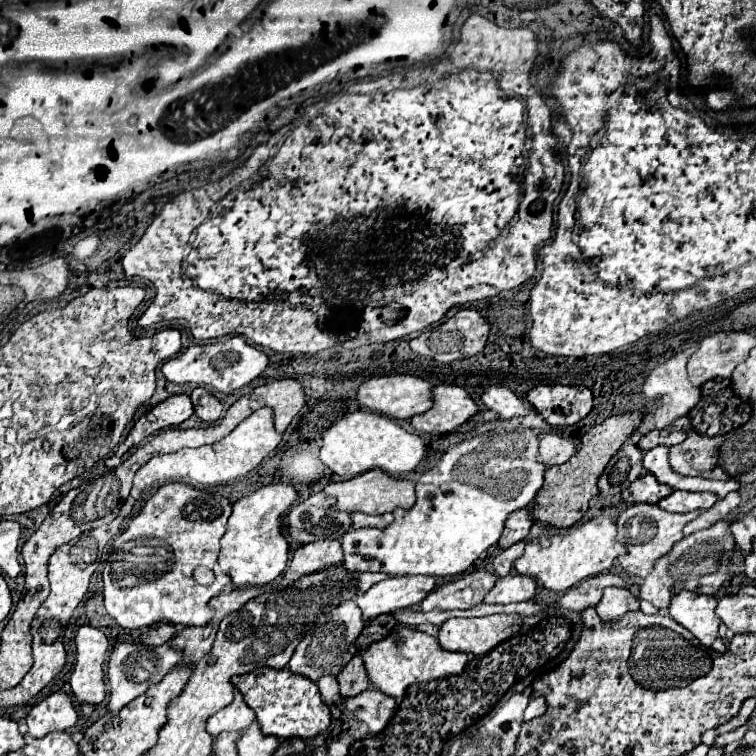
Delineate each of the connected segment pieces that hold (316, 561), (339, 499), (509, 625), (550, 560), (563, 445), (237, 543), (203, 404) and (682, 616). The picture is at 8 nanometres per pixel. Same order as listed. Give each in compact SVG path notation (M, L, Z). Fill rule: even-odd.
M316 540L312 544L302 544L294 550L284 578L294 582L304 574L322 570L330 564L342 562L342 546L338 540Z
M368 470L356 478L344 480L344 482L330 482L322 488L324 496L336 498L336 504L332 504L334 510L344 512L364 512L364 514L386 514L394 508L410 508L416 502L414 486L408 480L396 480L392 476L386 476L382 470Z
M494 614L484 618L450 618L440 626L438 642L444 650L482 656L496 644L516 636L522 628L518 614Z
M598 516L584 522L580 528L572 530L570 534L550 536L550 546L542 548L538 542L528 542L524 556L514 562L518 574L534 578L542 588L552 592L564 592L584 578L606 572L612 562L624 554L624 546L616 540L616 528L612 516Z
M542 434L540 436L540 454L538 458L546 464L546 466L554 466L554 464L564 464L566 460L570 460L576 454L576 444L568 438L560 438L558 434Z
M272 484L258 488L246 498L240 498L232 506L228 530L222 536L220 544L220 568L232 578L236 588L252 588L264 586L278 578L288 562L288 542L282 536L282 522L280 518L288 512L288 508L298 498L296 488L286 484Z
M194 388L190 398L192 398L192 404L194 404L194 412L198 414L200 420L216 422L222 416L220 400L216 396L212 396L206 388Z
M680 592L670 602L670 616L688 628L702 646L712 646L718 636L720 618L716 616L716 598L692 592Z

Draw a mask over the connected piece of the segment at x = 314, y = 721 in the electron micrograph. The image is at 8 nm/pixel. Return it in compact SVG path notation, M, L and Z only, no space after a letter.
M258 668L254 672L234 676L234 686L240 688L244 702L256 712L256 720L264 734L272 734L280 740L294 736L308 740L330 726L330 710L322 702L318 686L312 680L296 676L286 668Z

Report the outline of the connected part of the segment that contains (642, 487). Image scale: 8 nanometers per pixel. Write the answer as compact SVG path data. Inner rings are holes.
M644 474L642 478L638 478L636 482L632 482L622 492L622 500L630 502L630 504L636 504L636 502L658 504L668 494L672 494L670 486L660 486L660 482L656 482L656 478L652 478L652 474Z

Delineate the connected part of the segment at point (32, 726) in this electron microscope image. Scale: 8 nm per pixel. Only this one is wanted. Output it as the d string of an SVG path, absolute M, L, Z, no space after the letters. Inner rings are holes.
M54 692L40 700L26 716L26 734L42 738L54 730L70 730L78 720L74 702L64 692Z

